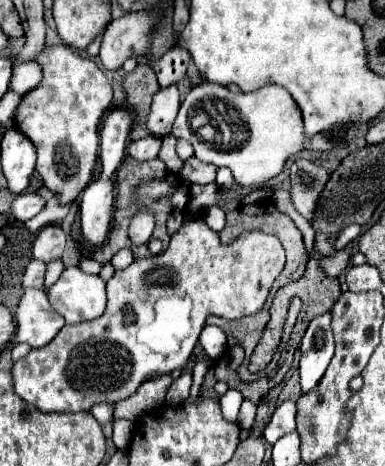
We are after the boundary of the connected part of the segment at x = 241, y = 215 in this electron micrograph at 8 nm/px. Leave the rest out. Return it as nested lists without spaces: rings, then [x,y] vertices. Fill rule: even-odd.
[[[260,200],[260,202],[246,206],[246,208],[236,208],[236,210],[226,213],[226,226],[220,232],[220,238],[222,238],[222,242],[230,242],[230,240],[234,240],[236,236],[240,236],[242,232],[248,232],[248,230],[262,230],[262,232],[268,232],[268,234],[276,234],[280,238],[280,242],[286,250],[286,268],[278,276],[278,288],[286,286],[292,280],[300,280],[304,276],[304,270],[306,270],[306,264],[308,264],[308,254],[306,254],[306,248],[304,248],[304,242],[302,242],[302,234],[296,228],[296,224],[292,222],[290,216],[278,212],[274,202]]]

